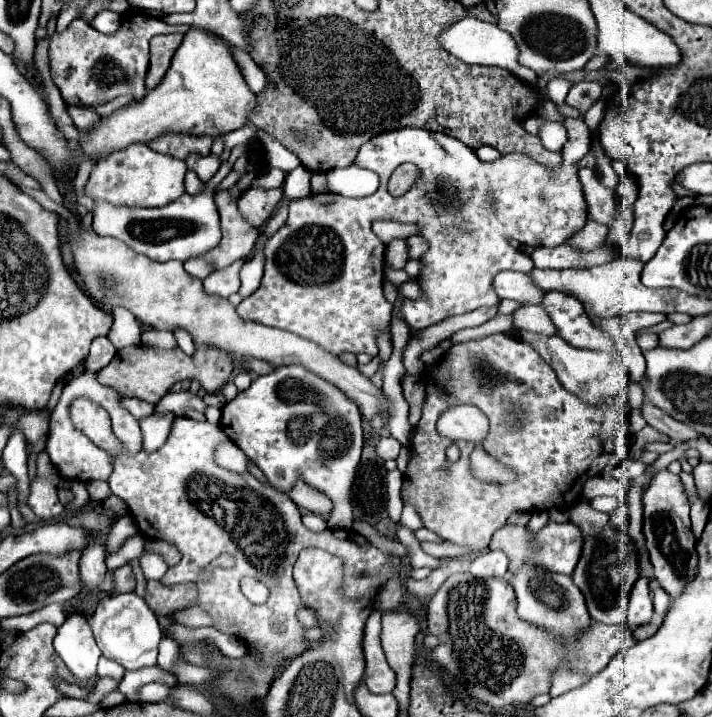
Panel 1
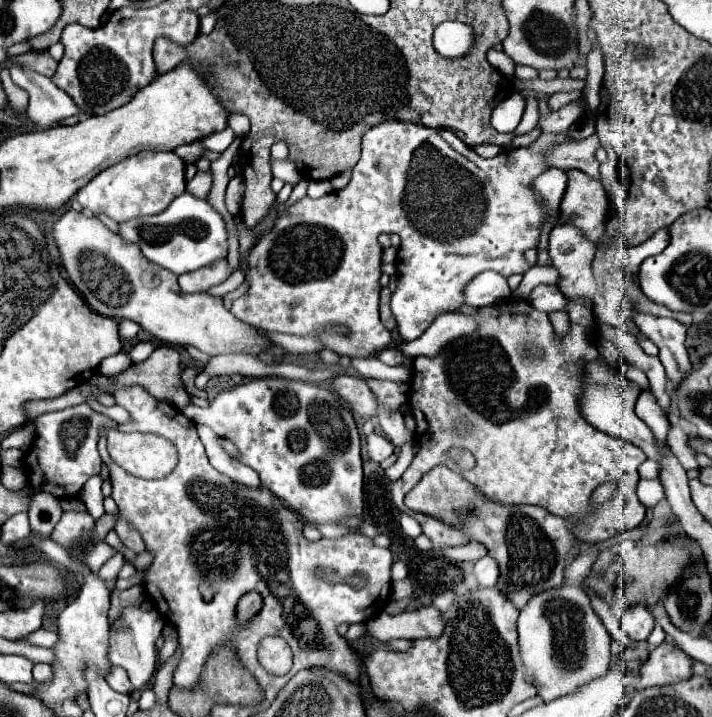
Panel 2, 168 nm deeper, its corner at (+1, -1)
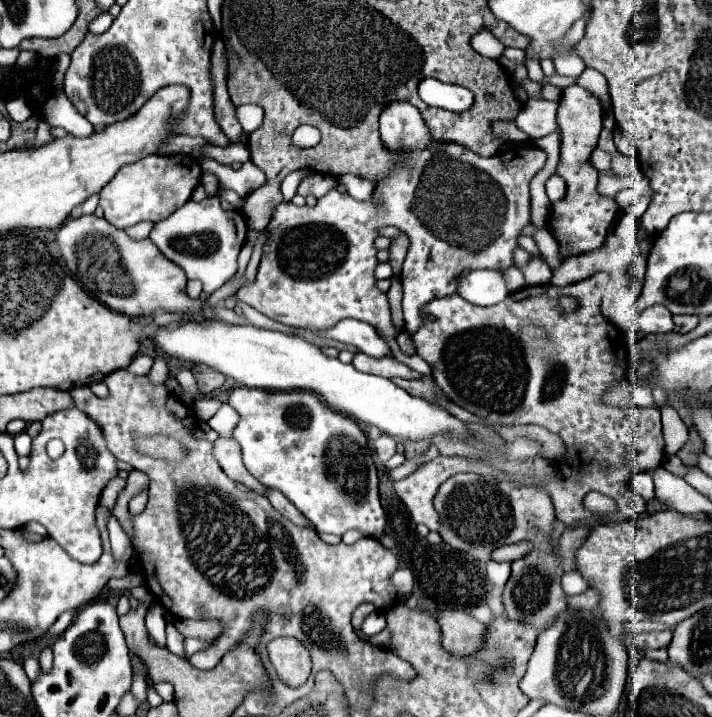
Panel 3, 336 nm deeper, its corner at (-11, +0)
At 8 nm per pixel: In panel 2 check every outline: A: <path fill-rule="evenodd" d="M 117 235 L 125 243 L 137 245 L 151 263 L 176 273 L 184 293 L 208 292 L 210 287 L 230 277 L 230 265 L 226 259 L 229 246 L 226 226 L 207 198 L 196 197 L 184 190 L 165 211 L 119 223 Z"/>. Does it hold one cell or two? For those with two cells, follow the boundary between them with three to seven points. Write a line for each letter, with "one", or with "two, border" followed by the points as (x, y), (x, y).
A: two, border (225, 258), (220, 257), (211, 263), (178, 275)

